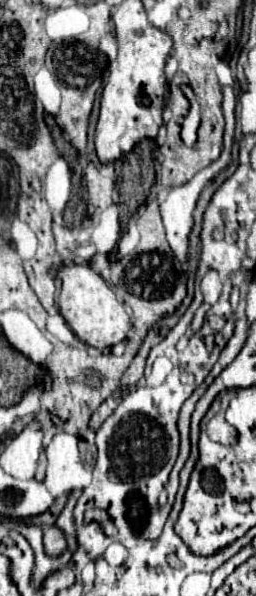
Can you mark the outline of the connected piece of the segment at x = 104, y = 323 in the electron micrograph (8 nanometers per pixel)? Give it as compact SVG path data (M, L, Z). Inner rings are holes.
M64 265L58 271L58 277L62 279L62 291L58 299L60 313L64 315L66 323L80 341L104 351L128 337L132 327L130 315L126 313L124 305L118 301L116 293L98 273L94 273L88 265L74 265L74 267Z

